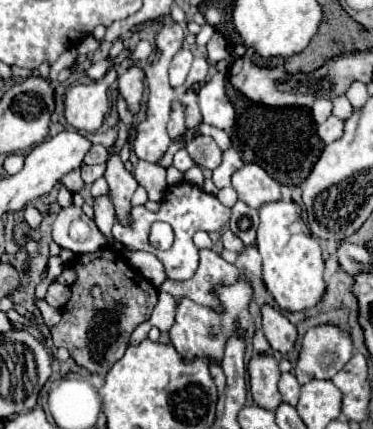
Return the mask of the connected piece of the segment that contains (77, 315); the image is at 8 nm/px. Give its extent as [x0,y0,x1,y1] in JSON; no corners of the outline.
[50,247,158,375]

